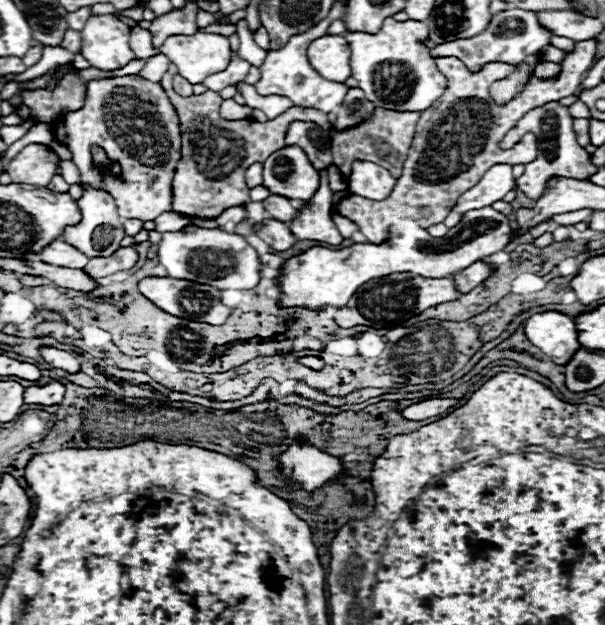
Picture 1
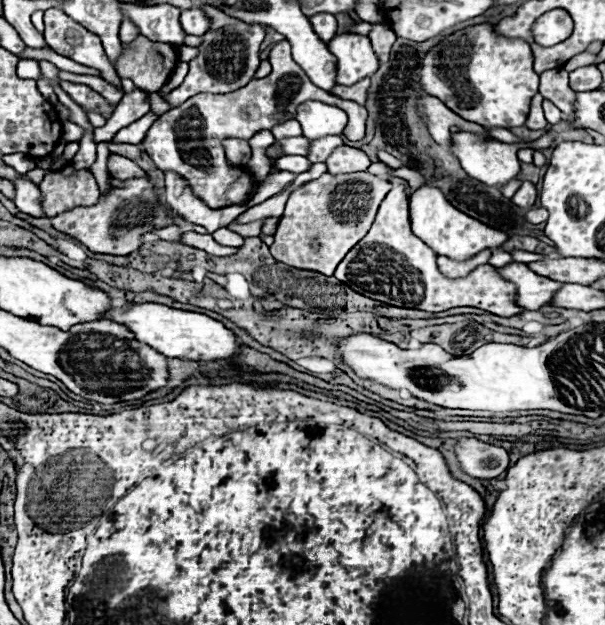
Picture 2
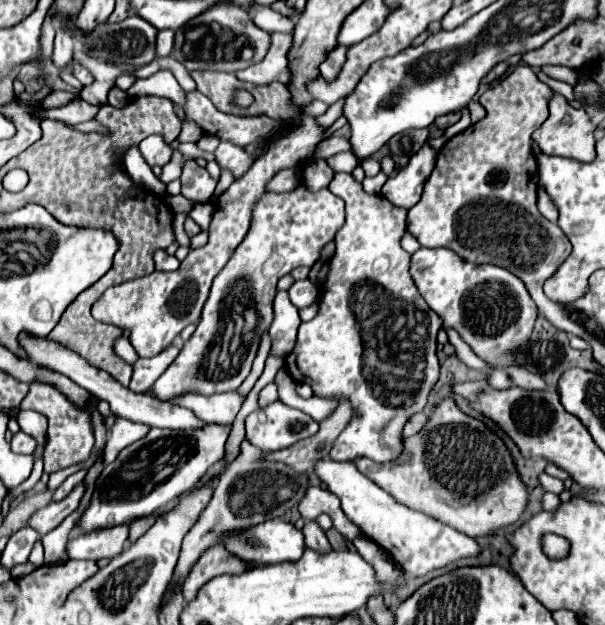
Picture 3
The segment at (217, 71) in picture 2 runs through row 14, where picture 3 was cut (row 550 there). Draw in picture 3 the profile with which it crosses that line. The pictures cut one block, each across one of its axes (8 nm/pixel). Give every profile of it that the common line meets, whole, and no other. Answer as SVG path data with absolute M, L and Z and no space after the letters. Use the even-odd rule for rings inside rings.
M216 544L216 546L208 548L200 556L200 560L192 566L192 570L184 582L182 594L190 602L198 594L198 588L202 588L202 584L210 582L214 576L246 572L246 568L252 568L252 566L254 564L242 564L242 560L238 560L238 556L226 552L224 544Z

